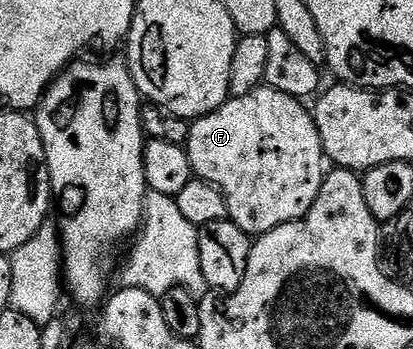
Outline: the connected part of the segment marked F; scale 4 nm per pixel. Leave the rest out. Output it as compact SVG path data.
M261 86L245 96L225 100L218 110L191 121L188 129L188 157L195 179L216 185L223 192L228 207L228 219L249 236L265 236L286 222L301 220L314 206L318 190L326 175L326 157L322 138L316 129L311 111L290 94Z

